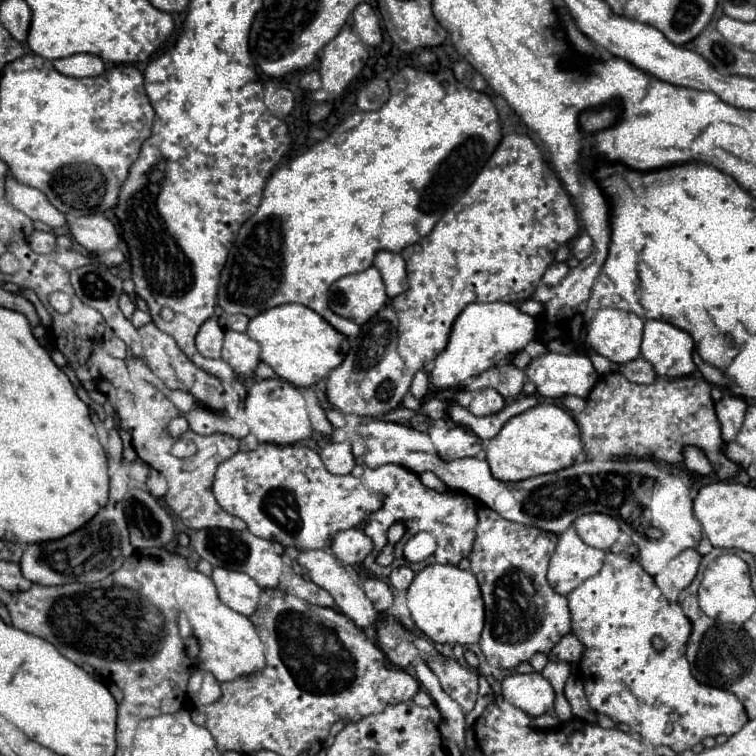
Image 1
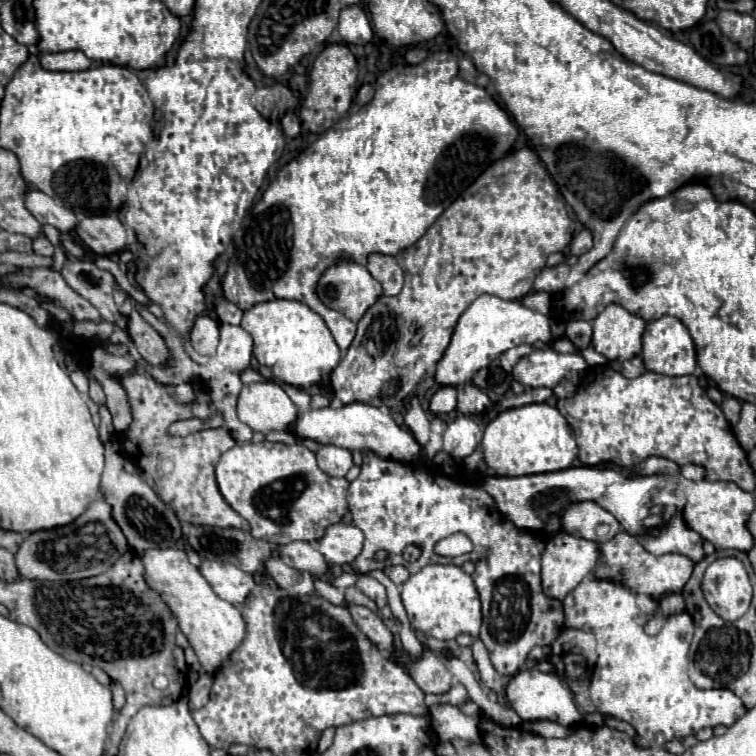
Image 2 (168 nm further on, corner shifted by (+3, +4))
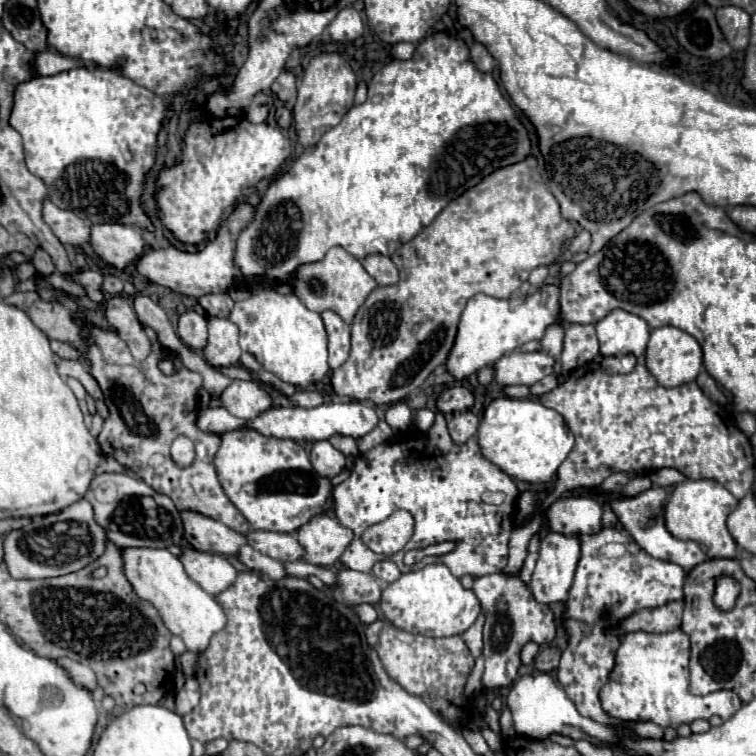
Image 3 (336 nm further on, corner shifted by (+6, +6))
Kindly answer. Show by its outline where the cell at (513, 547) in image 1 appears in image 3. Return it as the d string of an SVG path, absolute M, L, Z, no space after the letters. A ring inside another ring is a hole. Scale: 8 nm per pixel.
M493 573L475 577L473 591L481 603L485 613L483 625L483 657L485 657L485 673L483 685L485 689L501 689L511 685L517 679L517 671L521 667L519 653L525 643L533 641L537 645L547 645L555 639L553 631L553 611L545 603L537 603L527 583L521 581L519 575Z

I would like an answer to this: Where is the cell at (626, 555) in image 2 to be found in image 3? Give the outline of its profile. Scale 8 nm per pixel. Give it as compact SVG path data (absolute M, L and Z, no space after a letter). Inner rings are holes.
M603 505L603 531L599 531L597 535L581 537L581 559L565 611L569 645L561 655L557 679L581 715L603 725L617 723L631 727L639 737L645 739L661 739L663 729L655 723L625 723L603 713L599 703L599 689L607 681L609 671L613 669L613 653L619 645L617 635L605 635L605 627L615 625L621 617L627 617L643 607L659 607L669 601L683 599L685 569L677 563L651 557L635 543L627 545L631 537L625 531L617 531L615 523L617 517L609 509L609 505Z

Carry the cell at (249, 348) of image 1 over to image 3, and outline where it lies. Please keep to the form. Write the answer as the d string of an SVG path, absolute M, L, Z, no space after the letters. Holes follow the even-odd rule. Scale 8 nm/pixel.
M209 317L209 343L203 349L205 359L211 365L237 365L241 357L239 347L239 327L229 319Z

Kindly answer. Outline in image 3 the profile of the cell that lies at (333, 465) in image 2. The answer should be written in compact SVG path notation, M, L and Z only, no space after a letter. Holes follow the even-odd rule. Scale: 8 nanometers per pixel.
M315 441L309 457L311 457L313 469L321 477L333 479L345 467L345 455L341 451L337 451L329 441Z

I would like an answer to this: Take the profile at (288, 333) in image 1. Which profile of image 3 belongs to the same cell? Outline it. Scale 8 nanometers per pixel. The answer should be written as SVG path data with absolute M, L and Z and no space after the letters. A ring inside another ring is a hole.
M277 291L253 293L249 299L235 303L229 319L241 331L241 349L245 345L263 369L275 373L281 381L305 389L329 373L327 333L321 315L309 311L295 295L281 295Z

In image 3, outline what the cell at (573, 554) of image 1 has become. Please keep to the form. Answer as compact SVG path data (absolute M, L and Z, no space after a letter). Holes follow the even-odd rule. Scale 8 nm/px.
M555 531L547 533L541 539L541 551L537 559L537 567L531 577L531 591L539 603L557 603L557 601L567 601L569 589L573 585L573 575L577 569L581 557L581 541L575 535L557 535Z

